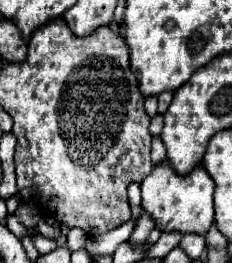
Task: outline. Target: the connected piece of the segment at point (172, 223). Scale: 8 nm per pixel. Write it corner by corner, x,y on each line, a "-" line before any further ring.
168,162
154,166
150,176
140,184
142,190
142,208
152,216
160,232
180,232
180,234
206,234
214,222
212,194
214,180
202,166
196,166
188,176
178,176
172,172

